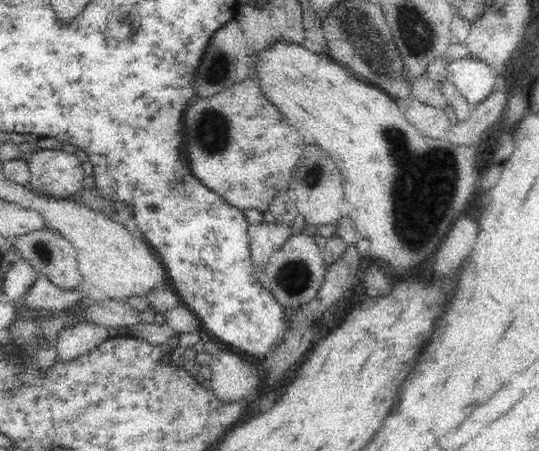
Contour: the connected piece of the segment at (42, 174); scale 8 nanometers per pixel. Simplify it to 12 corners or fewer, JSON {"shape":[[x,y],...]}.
{"shape":[[63,149],[26,156],[28,187],[71,200],[83,193],[82,163]]}

